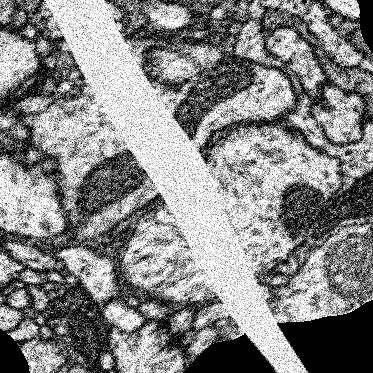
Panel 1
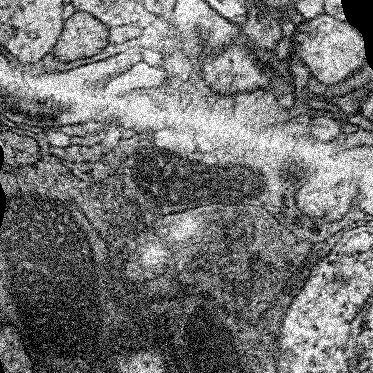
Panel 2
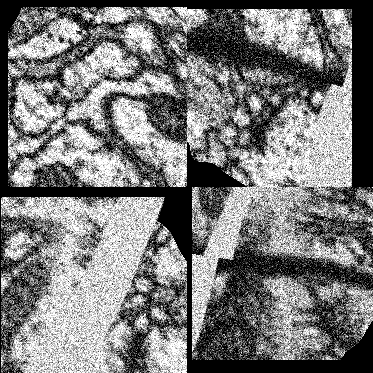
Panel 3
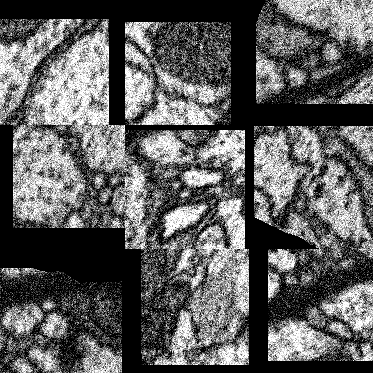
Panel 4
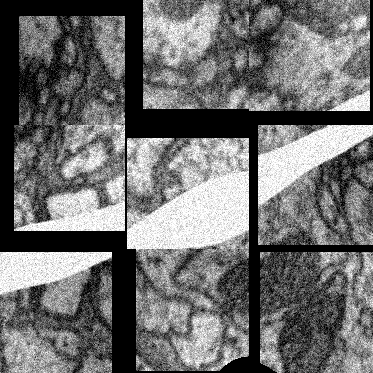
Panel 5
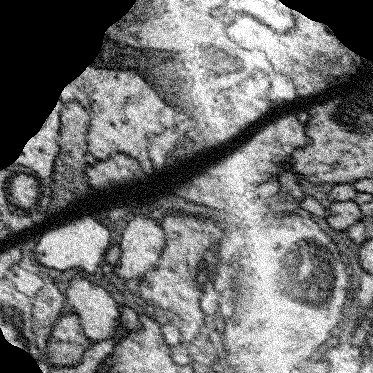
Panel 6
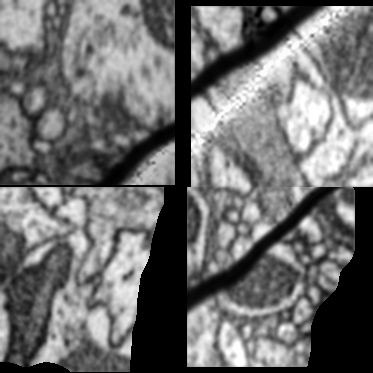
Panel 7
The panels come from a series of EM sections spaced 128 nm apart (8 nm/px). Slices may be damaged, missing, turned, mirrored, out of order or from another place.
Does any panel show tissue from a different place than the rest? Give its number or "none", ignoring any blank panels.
2

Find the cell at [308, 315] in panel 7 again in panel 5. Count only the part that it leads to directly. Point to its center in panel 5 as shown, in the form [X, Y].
[357, 151]

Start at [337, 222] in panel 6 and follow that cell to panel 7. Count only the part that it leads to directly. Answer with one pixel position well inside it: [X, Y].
[224, 231]

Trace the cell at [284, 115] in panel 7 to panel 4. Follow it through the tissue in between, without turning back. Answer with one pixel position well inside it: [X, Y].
[132, 93]

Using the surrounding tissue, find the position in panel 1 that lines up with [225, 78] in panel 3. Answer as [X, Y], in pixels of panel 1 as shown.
[270, 282]

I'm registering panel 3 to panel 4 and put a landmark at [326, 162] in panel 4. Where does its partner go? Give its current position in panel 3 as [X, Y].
[87, 27]

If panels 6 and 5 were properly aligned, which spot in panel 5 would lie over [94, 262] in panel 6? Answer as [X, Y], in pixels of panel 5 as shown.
[67, 189]

